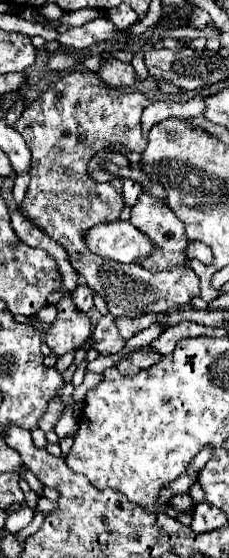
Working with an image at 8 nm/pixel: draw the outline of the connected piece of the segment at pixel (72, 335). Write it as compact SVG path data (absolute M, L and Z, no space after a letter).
M60 289L60 293L62 299L56 303L58 319L50 325L44 337L46 345L58 357L82 349L92 333L90 319L84 313L78 313L78 309L74 309L74 303L70 301L70 293L64 293L64 289Z

